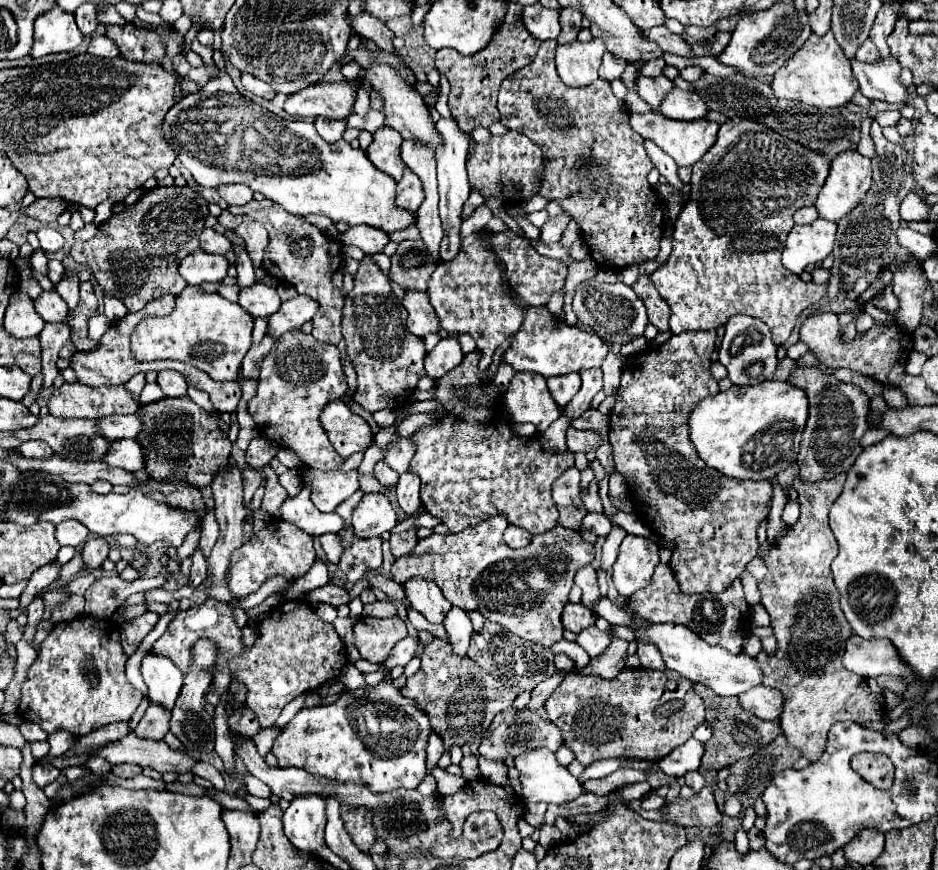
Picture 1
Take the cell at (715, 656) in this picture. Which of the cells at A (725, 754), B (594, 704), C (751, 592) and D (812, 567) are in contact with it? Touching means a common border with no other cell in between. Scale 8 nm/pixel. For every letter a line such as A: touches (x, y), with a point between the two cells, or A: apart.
A: touches (715, 692)
B: touches (681, 675)
C: apart
D: touches (759, 668)

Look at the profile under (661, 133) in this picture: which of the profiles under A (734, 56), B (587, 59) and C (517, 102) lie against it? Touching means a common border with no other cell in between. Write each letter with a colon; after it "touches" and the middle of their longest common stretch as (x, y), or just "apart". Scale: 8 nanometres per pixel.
A: apart
B: apart
C: touches (632, 128)

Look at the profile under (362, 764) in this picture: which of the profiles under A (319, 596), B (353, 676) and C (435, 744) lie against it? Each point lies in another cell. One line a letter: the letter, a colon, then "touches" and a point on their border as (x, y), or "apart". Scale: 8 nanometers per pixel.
A: apart
B: touches (355, 688)
C: touches (426, 754)

